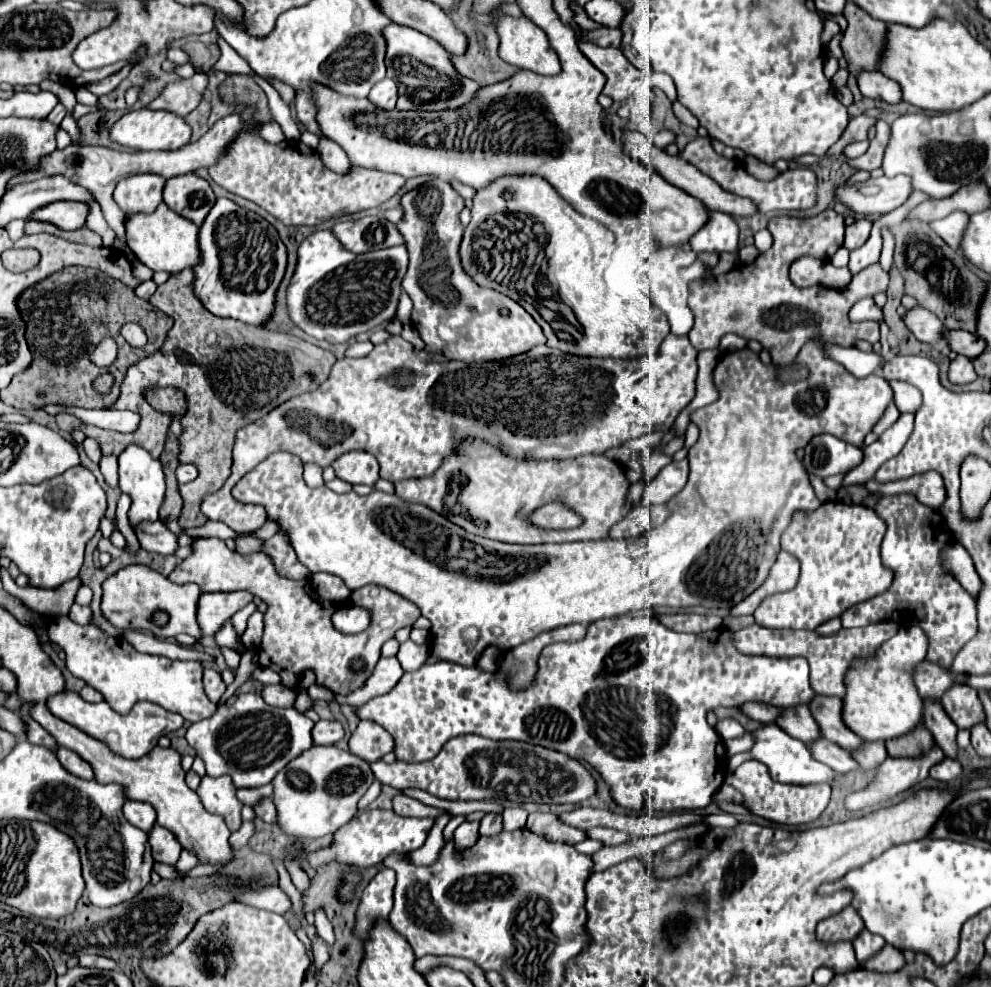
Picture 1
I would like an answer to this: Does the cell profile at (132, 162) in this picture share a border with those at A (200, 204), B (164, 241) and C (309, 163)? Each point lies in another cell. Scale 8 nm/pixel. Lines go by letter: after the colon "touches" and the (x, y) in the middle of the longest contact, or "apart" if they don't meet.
A: touches (180, 174)
B: touches (126, 239)
C: touches (227, 148)

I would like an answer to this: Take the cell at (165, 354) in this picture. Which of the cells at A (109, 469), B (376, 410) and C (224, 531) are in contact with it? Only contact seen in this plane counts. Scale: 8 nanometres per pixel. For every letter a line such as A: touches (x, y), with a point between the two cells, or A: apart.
A: touches (110, 455)
B: touches (254, 422)
C: touches (196, 527)

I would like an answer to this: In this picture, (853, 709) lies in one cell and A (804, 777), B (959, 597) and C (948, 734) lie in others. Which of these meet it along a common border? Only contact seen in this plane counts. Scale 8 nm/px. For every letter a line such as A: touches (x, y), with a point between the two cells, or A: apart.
A: apart
B: touches (923, 632)
C: touches (923, 713)

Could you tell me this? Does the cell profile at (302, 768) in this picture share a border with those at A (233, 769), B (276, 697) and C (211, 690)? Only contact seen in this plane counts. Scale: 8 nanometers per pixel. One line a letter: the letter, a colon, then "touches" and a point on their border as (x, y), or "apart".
A: touches (291, 761)
B: apart
C: apart

